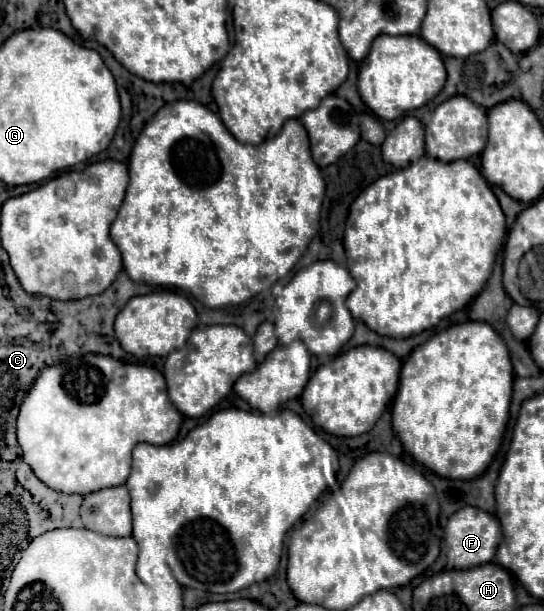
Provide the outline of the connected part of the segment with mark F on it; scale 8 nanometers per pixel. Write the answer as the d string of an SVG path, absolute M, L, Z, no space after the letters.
M471 505L461 507L459 511L455 511L449 517L447 527L445 527L445 537L443 537L447 561L453 569L471 569L471 567L493 561L499 541L501 541L499 521L491 513L477 509L477 507L471 507Z

